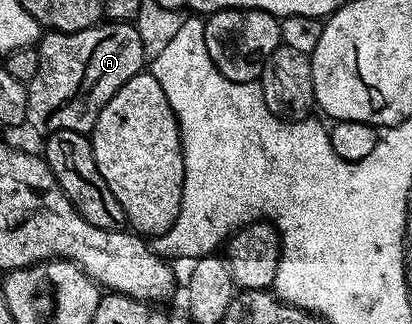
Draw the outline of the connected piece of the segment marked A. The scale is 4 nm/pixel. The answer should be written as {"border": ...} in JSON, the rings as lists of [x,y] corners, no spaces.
{"border":[[[105,21],[94,27],[81,31],[48,31],[38,43],[40,68],[32,82],[28,84],[30,109],[27,126],[41,131],[41,136],[53,135],[55,131],[70,129],[71,131],[91,132],[98,121],[98,113],[130,81],[130,77],[141,74],[145,70],[146,56],[142,49],[142,37],[138,37],[138,29],[128,21]]]}

